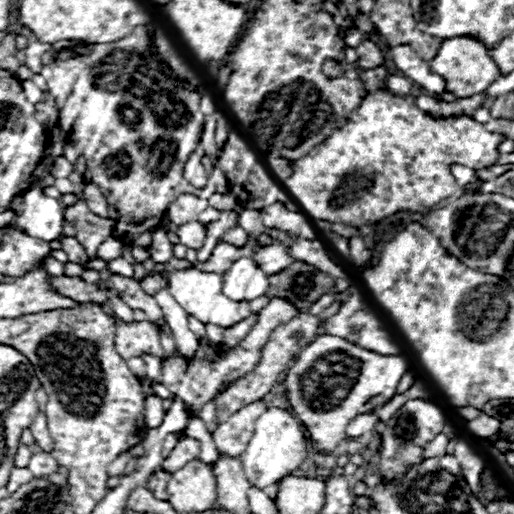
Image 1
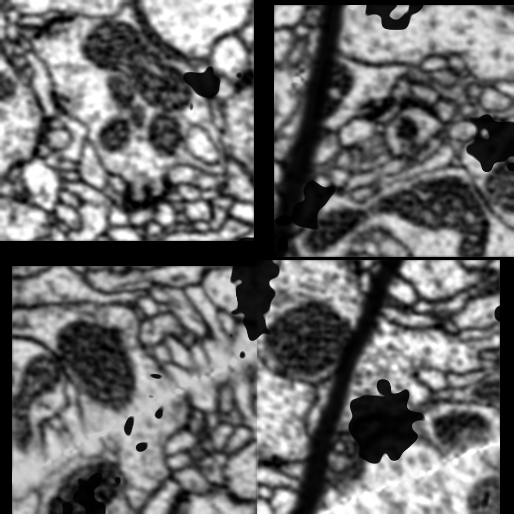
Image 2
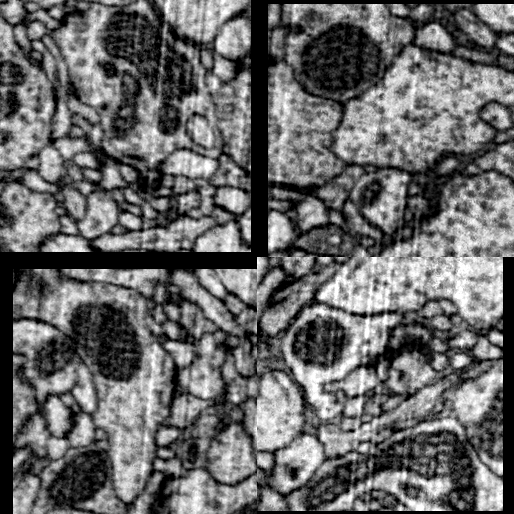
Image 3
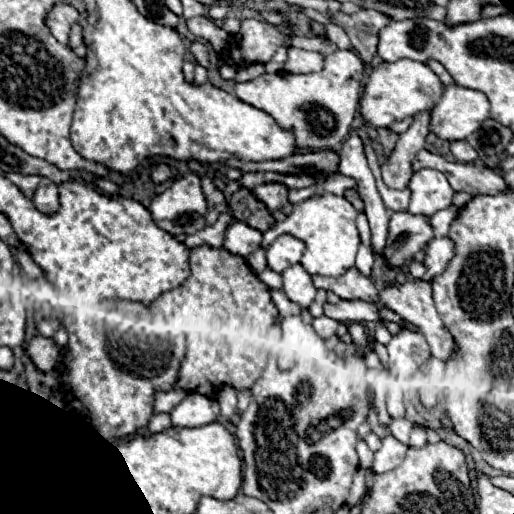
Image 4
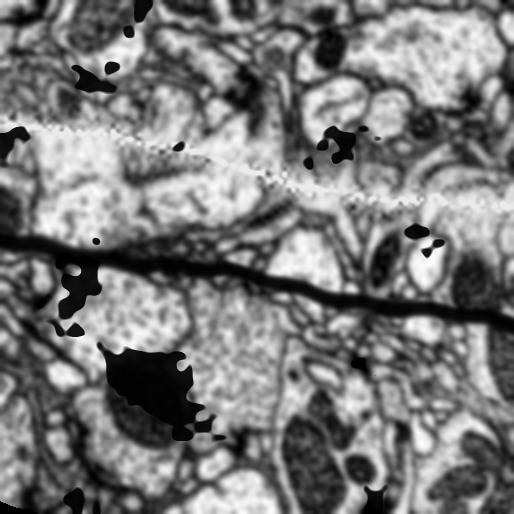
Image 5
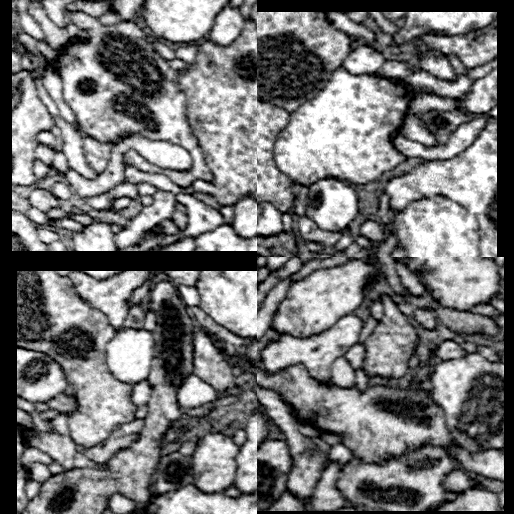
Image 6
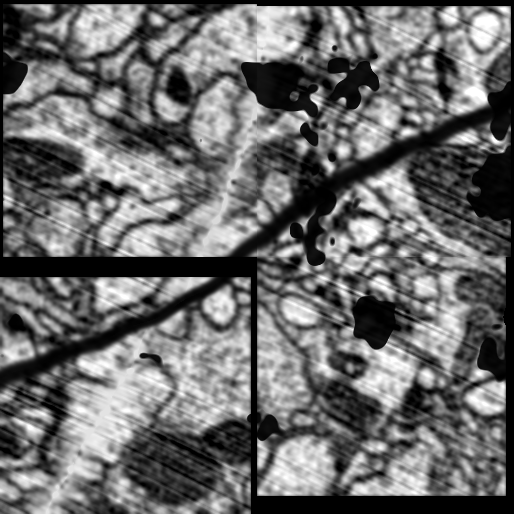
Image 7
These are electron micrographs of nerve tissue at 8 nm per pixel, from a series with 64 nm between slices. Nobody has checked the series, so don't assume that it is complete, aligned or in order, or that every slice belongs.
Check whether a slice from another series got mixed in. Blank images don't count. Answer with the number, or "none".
none

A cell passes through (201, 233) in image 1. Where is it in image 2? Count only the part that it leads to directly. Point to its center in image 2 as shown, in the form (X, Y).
(200, 211)

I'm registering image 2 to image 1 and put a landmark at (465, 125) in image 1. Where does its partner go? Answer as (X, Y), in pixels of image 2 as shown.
(437, 334)

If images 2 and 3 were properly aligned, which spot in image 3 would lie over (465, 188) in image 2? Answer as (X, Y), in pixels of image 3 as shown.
(457, 438)

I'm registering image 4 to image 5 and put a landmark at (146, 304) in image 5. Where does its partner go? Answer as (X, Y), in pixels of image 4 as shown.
(146, 248)

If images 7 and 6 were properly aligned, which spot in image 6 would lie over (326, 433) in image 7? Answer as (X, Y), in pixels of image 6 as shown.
(160, 36)

